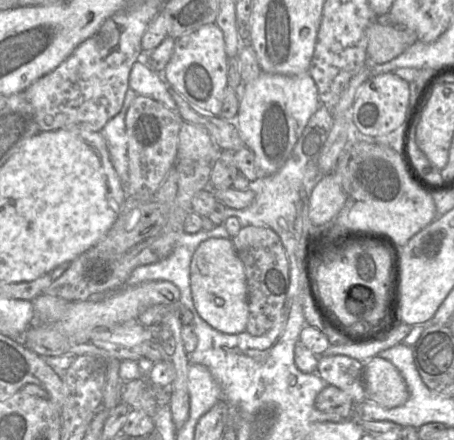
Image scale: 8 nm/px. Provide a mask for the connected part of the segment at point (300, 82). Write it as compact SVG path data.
M262 71L252 82L241 82L237 91L238 131L255 155L258 178L272 175L285 164L310 117L322 105L316 83L309 73L282 75Z

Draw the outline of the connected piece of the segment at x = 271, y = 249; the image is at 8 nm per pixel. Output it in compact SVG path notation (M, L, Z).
M245 226L230 238L245 268L249 307L246 332L261 336L273 327L286 300L290 285L286 251L279 236L268 227Z

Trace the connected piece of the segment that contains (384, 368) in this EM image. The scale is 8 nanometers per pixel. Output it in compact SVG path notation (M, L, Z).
M375 356L364 362L367 400L385 408L404 405L409 391L399 370L388 360Z

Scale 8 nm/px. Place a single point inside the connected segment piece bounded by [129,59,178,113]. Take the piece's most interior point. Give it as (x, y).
(143, 80)

